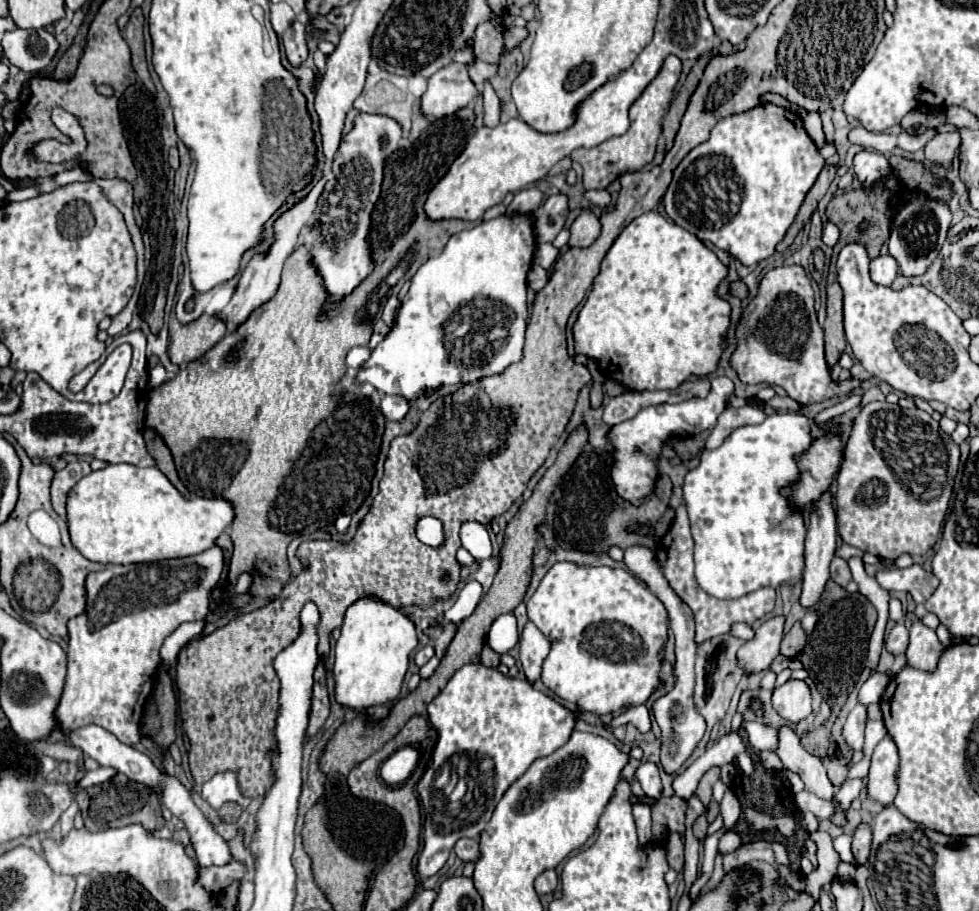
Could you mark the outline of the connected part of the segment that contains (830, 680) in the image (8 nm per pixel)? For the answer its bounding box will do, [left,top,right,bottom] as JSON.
[797,583,877,713]

